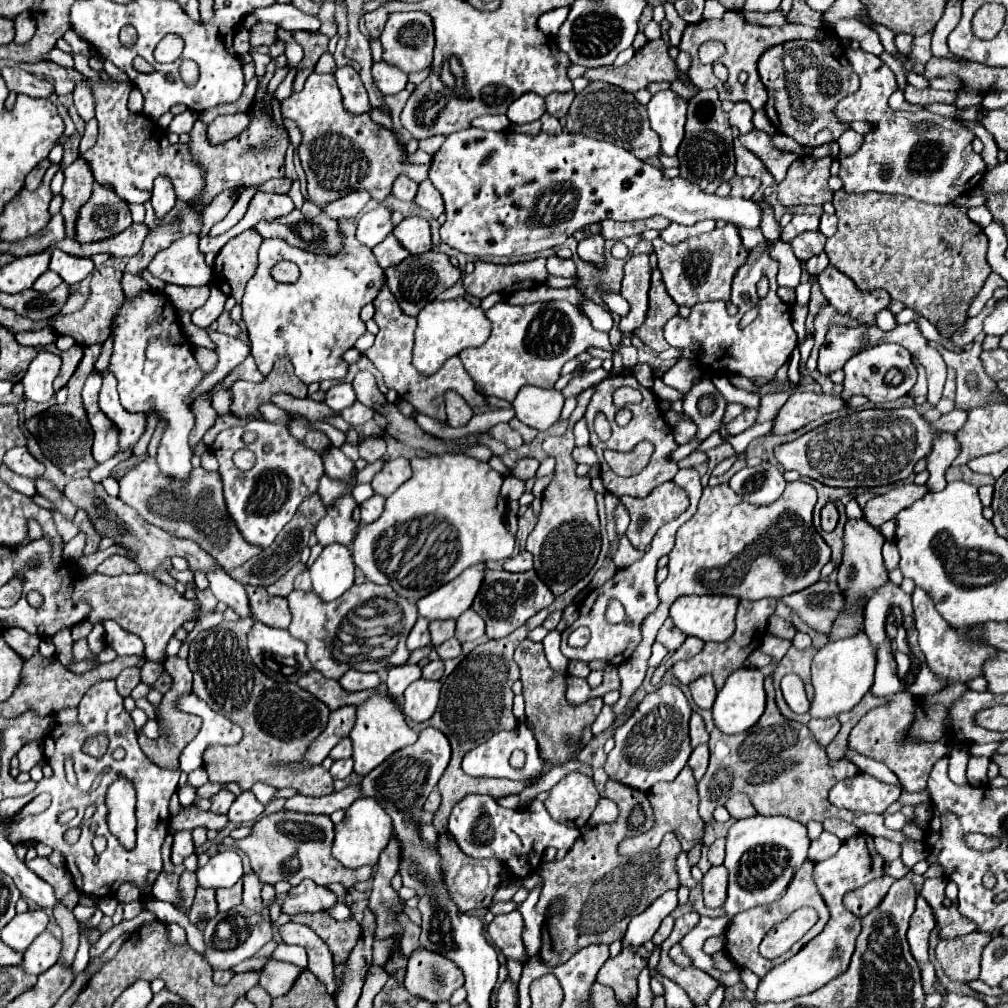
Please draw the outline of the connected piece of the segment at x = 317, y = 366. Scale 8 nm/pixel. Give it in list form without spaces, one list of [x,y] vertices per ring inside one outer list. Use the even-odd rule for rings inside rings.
[[[340,220],[338,228],[345,243],[342,250],[332,256],[294,248],[276,238],[262,242],[258,250],[260,264],[256,276],[246,284],[240,304],[252,344],[252,356],[264,376],[270,374],[274,362],[282,356],[290,356],[294,374],[304,384],[346,376],[348,364],[342,354],[366,332],[360,310],[378,296],[384,272],[376,264],[372,250],[356,240],[354,222]],[[282,260],[290,260],[300,268],[300,278],[294,284],[280,284],[272,280],[270,268]],[[314,280],[318,280],[320,286],[314,286]],[[368,284],[372,284],[372,288],[368,288]]]

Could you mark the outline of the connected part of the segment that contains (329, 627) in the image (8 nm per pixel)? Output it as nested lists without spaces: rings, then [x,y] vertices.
[[[364,582],[362,586],[352,586],[346,594],[342,594],[338,600],[334,602],[322,602],[320,596],[316,596],[316,592],[302,592],[302,590],[292,590],[288,594],[288,604],[290,604],[290,612],[292,612],[292,624],[290,624],[290,634],[302,642],[306,642],[308,646],[308,658],[314,664],[316,670],[320,670],[326,678],[334,678],[340,680],[340,676],[344,676],[344,672],[348,670],[362,670],[362,672],[382,672],[388,666],[398,666],[408,662],[410,652],[406,648],[406,636],[398,636],[396,646],[384,646],[384,642],[374,642],[374,640],[362,640],[360,636],[350,636],[344,632],[344,622],[348,618],[348,614],[366,604],[372,598],[380,598],[388,596],[388,594],[396,594],[390,586],[378,586],[374,582]]]

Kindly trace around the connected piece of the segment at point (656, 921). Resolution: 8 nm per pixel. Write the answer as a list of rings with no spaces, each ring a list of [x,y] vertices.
[[[668,890],[664,892],[660,898],[656,898],[642,914],[638,914],[630,924],[628,924],[628,932],[624,936],[626,944],[630,944],[632,948],[642,946],[644,942],[652,940],[652,936],[656,934],[656,930],[660,928],[660,922],[678,906],[678,898],[676,898],[676,890]]]

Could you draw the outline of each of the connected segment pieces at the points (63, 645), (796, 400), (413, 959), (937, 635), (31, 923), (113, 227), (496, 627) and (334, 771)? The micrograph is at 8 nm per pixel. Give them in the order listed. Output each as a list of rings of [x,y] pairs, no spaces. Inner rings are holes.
[[[64,628],[64,630],[61,630],[58,634],[51,637],[50,640],[55,646],[56,659],[72,672],[84,673],[99,666],[100,663],[97,661],[74,661],[71,655],[73,639],[69,628]]]
[[[794,392],[788,402],[778,410],[770,434],[784,436],[812,420],[818,420],[830,412],[846,408],[842,394],[814,394],[814,392]]]
[[[418,948],[408,958],[406,990],[428,1002],[448,1002],[452,992],[464,986],[464,974],[452,960],[438,952]]]
[[[916,586],[916,590],[912,592],[912,600],[914,600],[914,614],[916,614],[916,630],[918,630],[920,650],[924,652],[932,672],[936,672],[938,676],[942,676],[946,680],[952,680],[952,684],[954,682],[966,682],[970,678],[980,676],[984,660],[988,660],[996,652],[996,648],[980,644],[978,638],[964,640],[964,636],[960,636],[960,632],[952,630],[950,624],[936,612],[932,598],[922,588]]]
[[[28,910],[24,914],[16,914],[14,920],[4,926],[2,942],[18,952],[24,952],[32,940],[46,930],[46,926],[48,914],[44,910]]]
[[[94,184],[92,196],[80,208],[80,216],[76,220],[76,240],[82,244],[104,240],[128,228],[130,220],[128,202],[120,200],[116,192]]]
[[[486,570],[484,584],[472,604],[472,610],[480,614],[480,618],[486,622],[486,636],[492,640],[500,640],[520,628],[532,614],[548,608],[554,602],[554,594],[550,588],[540,582],[534,570],[512,574],[506,570]]]
[[[350,758],[348,760],[336,760],[332,764],[332,768],[330,768],[330,774],[334,778],[346,778],[346,776],[350,776],[352,774],[352,760]]]

